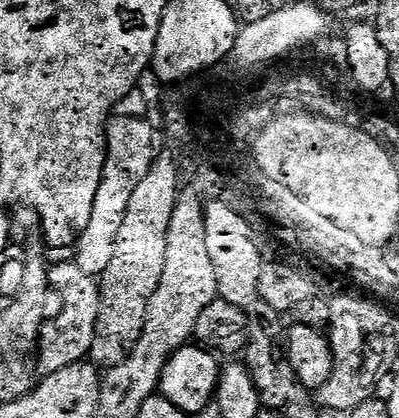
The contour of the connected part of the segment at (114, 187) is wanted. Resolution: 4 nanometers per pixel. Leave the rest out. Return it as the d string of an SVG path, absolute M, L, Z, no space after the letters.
M114 114L107 123L106 165L94 203L93 219L90 221L87 238L80 238L75 249L77 264L89 274L102 275L105 267L109 267L114 256L114 245L121 233L121 226L125 223L129 202L157 156L155 131L149 122L144 117Z

